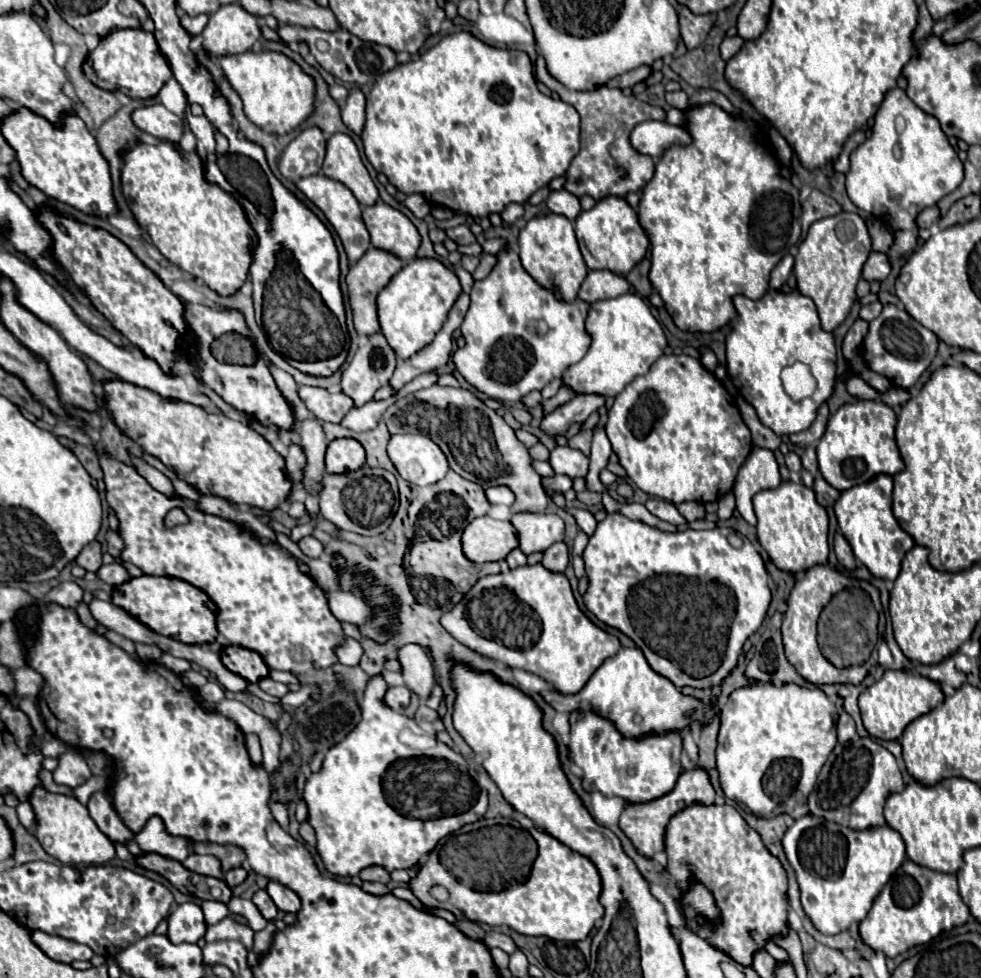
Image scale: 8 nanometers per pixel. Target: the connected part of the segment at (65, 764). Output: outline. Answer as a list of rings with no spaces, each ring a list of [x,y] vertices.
[[[76,749],[66,751],[58,759],[60,759],[60,765],[54,771],[56,783],[62,783],[62,785],[68,785],[74,789],[92,777],[92,771],[90,771],[88,763],[84,761],[84,757],[80,755],[80,751],[76,751]]]

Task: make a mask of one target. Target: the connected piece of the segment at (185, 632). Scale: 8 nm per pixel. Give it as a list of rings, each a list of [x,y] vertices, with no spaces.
[[[154,575],[132,577],[122,585],[114,587],[112,603],[122,607],[128,615],[138,619],[152,631],[188,645],[212,643],[218,637],[214,603],[208,599],[208,595],[204,595],[204,591],[176,577],[154,577]]]

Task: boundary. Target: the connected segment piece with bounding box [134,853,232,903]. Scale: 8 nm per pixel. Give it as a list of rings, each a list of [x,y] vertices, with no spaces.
[[[142,853],[142,855],[134,857],[134,861],[136,861],[136,865],[162,875],[178,891],[182,891],[186,895],[194,895],[198,899],[216,899],[216,901],[222,901],[222,903],[228,903],[230,897],[232,897],[232,891],[224,881],[220,881],[216,877],[196,875],[194,871],[188,871],[176,859],[156,855],[156,853]]]

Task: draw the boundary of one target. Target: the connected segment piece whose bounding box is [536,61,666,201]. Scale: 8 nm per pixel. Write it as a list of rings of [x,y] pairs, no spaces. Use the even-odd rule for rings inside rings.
[[[542,61],[536,63],[536,79],[542,81],[548,89],[556,91],[562,101],[570,103],[582,119],[582,133],[580,133],[580,151],[572,159],[568,171],[564,173],[566,183],[564,189],[576,197],[590,195],[596,201],[602,197],[624,197],[626,193],[634,191],[638,193],[654,175],[654,159],[650,155],[638,153],[630,145],[630,133],[632,129],[648,119],[664,121],[666,113],[662,107],[648,105],[644,101],[638,101],[634,95],[626,97],[620,89],[610,89],[610,87],[600,87],[594,91],[572,91],[564,87],[560,81],[556,81],[548,71]]]

